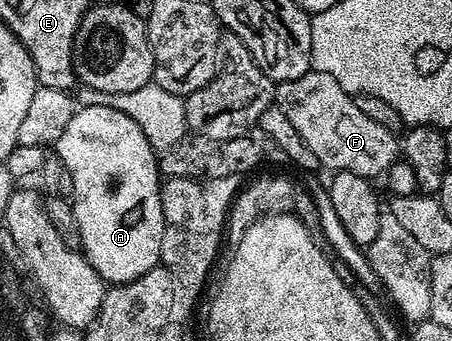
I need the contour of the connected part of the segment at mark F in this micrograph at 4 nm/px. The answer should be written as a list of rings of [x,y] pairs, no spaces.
[[[310,72],[280,83],[275,90],[275,102],[287,120],[295,124],[295,132],[299,132],[303,144],[315,152],[318,163],[329,172],[346,170],[373,180],[376,174],[384,175],[389,166],[398,161],[398,135],[363,116],[354,95],[347,93],[329,74]]]

